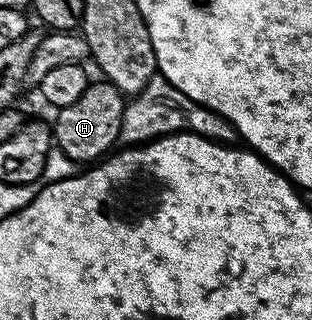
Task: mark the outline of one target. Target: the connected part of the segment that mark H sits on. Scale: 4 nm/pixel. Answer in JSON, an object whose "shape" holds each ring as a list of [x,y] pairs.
{"shape":[[[108,81],[100,82],[90,82],[83,97],[60,108],[56,112],[57,120],[51,123],[56,150],[67,153],[67,157],[71,157],[77,165],[89,165],[108,156],[114,150],[113,142],[116,144],[121,138],[126,96]]]}

